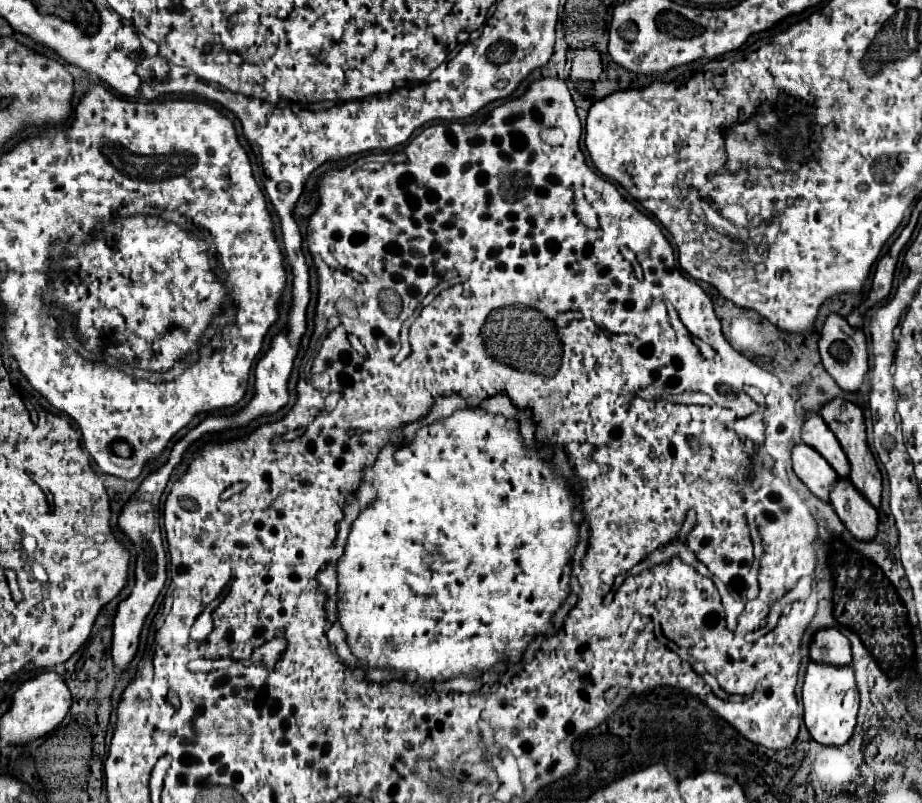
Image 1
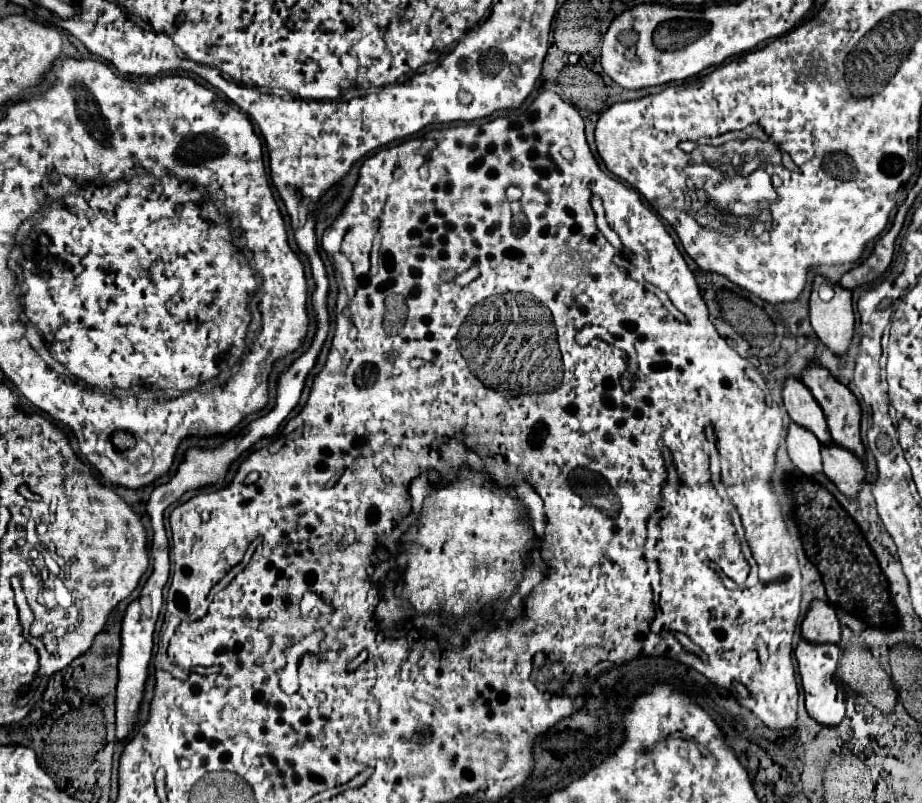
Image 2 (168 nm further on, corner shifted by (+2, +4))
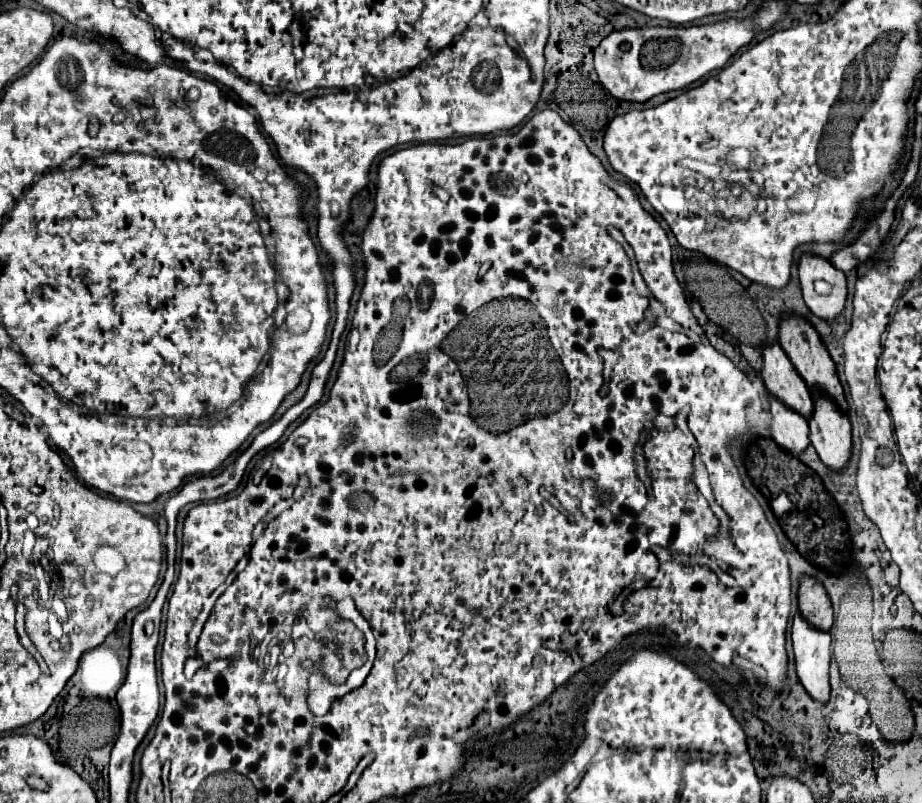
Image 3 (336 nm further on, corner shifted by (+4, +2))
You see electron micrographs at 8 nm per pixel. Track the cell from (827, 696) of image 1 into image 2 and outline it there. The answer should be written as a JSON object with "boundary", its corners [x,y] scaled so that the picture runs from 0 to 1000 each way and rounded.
{"boundary":[[[869,797],[862,809],[862,819],[867,824],[869,852],[873,859],[873,882],[884,899],[888,899],[890,904],[897,904],[897,907],[908,904],[916,894],[916,884],[919,884],[916,862],[908,844],[908,829],[910,829],[912,814],[914,812],[908,802],[880,802],[873,797]]]}

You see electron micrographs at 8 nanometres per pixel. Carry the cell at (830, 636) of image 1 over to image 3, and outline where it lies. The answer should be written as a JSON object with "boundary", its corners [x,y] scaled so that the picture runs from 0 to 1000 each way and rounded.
{"boundary":[[[871,715],[867,722],[867,762],[886,782],[899,785],[903,777],[903,757],[890,722]]]}

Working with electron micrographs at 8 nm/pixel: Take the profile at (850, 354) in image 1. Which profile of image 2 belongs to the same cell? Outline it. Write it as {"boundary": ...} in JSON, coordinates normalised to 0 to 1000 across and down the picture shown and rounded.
{"boundary":[[[884,346],[882,366],[877,376],[880,406],[886,421],[908,443],[916,446],[927,418],[927,391],[923,379],[923,364],[914,361],[910,354],[906,356],[906,369],[899,376],[888,371],[888,351],[895,346]]]}

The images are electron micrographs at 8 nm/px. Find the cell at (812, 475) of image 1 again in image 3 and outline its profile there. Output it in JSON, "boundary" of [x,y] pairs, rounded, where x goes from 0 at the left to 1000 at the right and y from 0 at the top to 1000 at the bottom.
{"boundary":[[[832,491],[832,498],[834,498],[834,511],[836,511],[834,538],[838,548],[847,553],[847,558],[860,565],[871,563],[880,553],[875,521],[836,491]]]}

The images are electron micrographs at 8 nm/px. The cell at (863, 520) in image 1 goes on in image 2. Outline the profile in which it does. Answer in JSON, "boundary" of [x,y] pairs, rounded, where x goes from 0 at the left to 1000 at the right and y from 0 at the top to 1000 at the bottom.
{"boundary":[[[893,555],[893,590],[908,605],[919,620],[930,620],[938,600],[938,583],[932,570],[910,555]]]}

